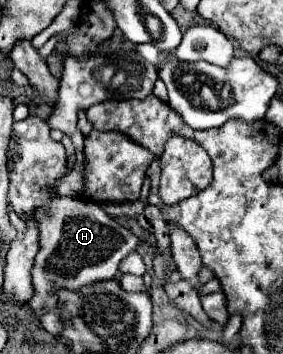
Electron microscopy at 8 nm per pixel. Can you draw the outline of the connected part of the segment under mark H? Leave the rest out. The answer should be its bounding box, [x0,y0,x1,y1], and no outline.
[27,197,143,315]

